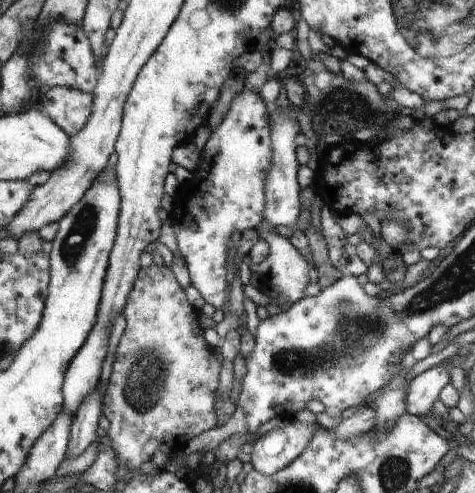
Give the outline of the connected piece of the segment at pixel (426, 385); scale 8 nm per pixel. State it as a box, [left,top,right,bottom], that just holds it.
[406,363,451,416]

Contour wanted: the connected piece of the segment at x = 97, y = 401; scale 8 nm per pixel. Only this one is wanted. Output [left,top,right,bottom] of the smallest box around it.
[66,391,103,457]

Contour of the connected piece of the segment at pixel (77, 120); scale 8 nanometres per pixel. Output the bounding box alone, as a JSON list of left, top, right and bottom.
[41,87,93,134]

